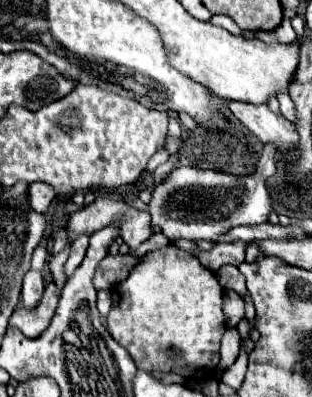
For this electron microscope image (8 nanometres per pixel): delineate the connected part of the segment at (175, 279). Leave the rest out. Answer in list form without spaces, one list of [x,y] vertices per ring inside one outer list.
[[[175,245],[149,251],[139,259],[129,277],[111,289],[111,295],[113,307],[107,315],[107,329],[113,339],[129,351],[137,369],[145,369],[149,373],[177,373],[195,381],[209,377],[217,369],[219,345],[225,333],[225,317],[221,311],[223,287],[219,285],[217,277],[199,263],[197,257],[183,249],[175,249]]]

